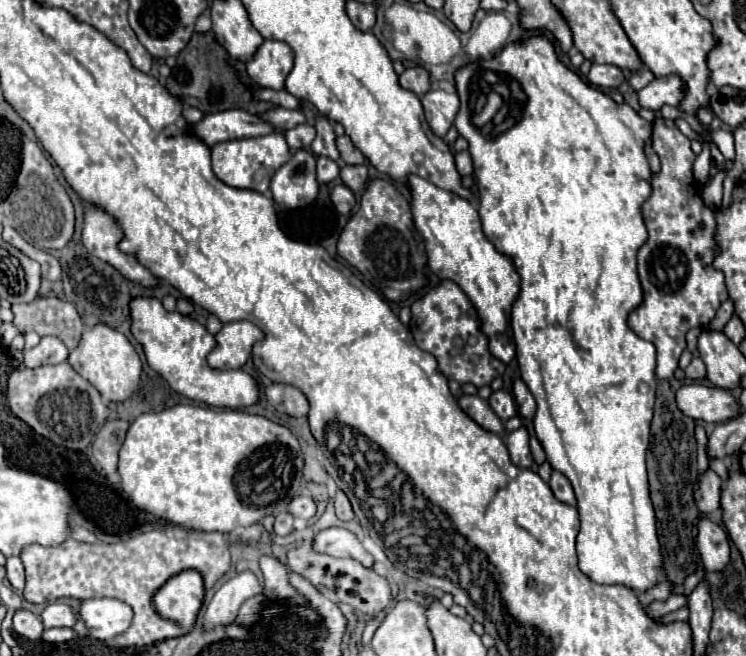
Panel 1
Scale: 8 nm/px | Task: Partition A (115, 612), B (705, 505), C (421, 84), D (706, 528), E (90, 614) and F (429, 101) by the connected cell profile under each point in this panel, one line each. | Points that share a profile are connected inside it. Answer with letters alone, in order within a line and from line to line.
A E
B
C
D
F

